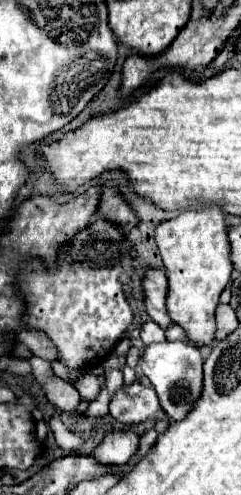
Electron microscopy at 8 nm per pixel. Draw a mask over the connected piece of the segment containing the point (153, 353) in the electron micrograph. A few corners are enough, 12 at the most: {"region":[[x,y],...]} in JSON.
{"region":[[180,341],[152,343],[140,367],[180,421],[202,395],[204,357]]}

